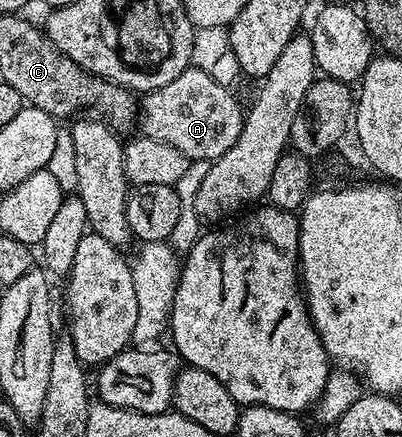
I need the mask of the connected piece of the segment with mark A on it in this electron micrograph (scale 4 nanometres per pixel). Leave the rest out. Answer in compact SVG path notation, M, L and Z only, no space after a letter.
M190 67L182 71L174 83L166 83L166 87L143 94L138 105L139 132L150 139L170 143L170 147L178 147L189 162L217 161L238 143L238 135L244 126L245 110L242 105L240 109L232 92L229 86L214 83L207 68Z

